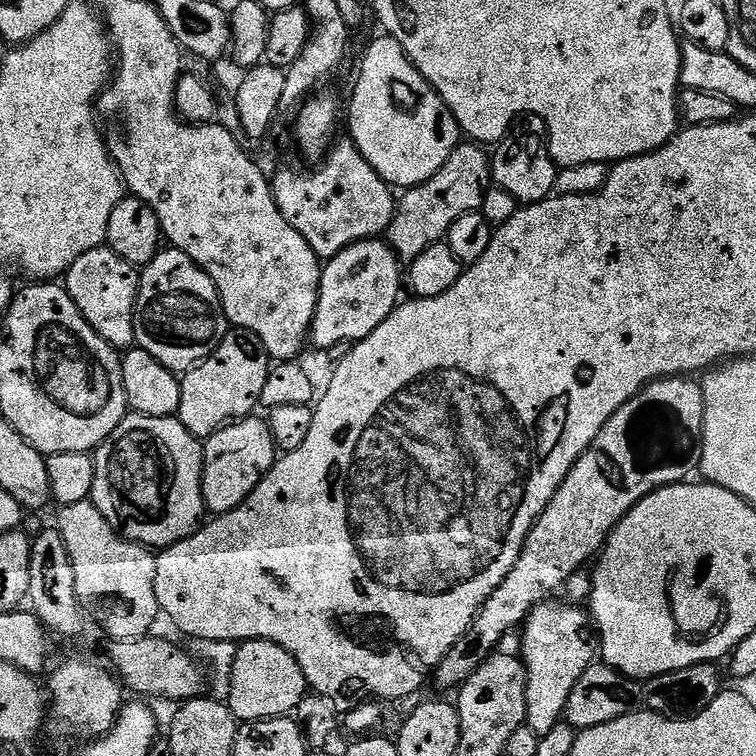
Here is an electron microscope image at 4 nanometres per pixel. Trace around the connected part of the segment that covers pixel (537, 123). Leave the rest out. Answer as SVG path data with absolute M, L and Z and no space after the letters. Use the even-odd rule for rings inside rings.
M525 114L519 117L509 128L507 136L495 145L490 159L495 187L514 194L521 205L537 204L553 195L558 166L548 153L548 127L541 116Z

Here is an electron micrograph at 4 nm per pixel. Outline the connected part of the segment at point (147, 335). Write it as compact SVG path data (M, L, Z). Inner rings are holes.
M168 246L143 265L136 295L134 334L136 344L146 354L158 358L171 372L183 374L205 360L229 330L214 282L185 252Z

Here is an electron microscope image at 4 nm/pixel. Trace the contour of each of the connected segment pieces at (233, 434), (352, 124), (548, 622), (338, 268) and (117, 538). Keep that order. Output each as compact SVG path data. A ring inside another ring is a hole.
M241 418L219 428L213 436L203 441L204 473L202 494L204 507L209 513L223 514L234 510L262 482L264 475L275 466L278 449L268 429L267 419Z
M380 34L380 37L369 46L364 52L364 57L360 60L360 73L356 76L356 85L352 88L352 101L349 102L348 108L346 104L346 116L348 112L348 132L347 135L356 143L356 148L366 158L366 162L370 162L370 166L374 166L376 173L382 177L388 185L396 190L407 190L409 188L417 188L419 184L426 183L430 178L434 178L434 174L438 174L438 170L442 170L442 166L446 162L446 158L450 158L450 154L455 150L457 144L461 143L462 133L458 122L454 118L454 114L446 106L443 98L428 85L428 80L424 75L412 65L412 60L404 53L402 46L394 37L387 34Z
M552 603L537 605L522 625L519 657L528 670L526 726L538 737L550 734L550 730L561 723L574 682L578 682L578 678L582 678L582 674L594 663L594 632L590 627L589 613L580 606Z
M377 238L351 244L323 265L311 343L331 350L339 344L366 339L401 303L400 284L402 288L402 265L388 243Z
M91 499L63 505L58 530L70 554L74 586L81 604L97 604L104 611L104 632L109 641L137 640L153 631L152 623L161 615L154 590L156 556L145 545L126 540L102 518Z

